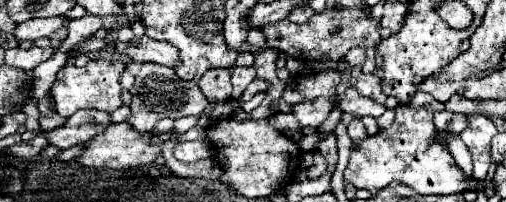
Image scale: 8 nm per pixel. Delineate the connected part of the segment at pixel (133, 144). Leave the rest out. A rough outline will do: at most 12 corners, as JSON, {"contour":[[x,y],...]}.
{"contour":[[110,124],[78,162],[138,168],[162,154],[158,134]]}

